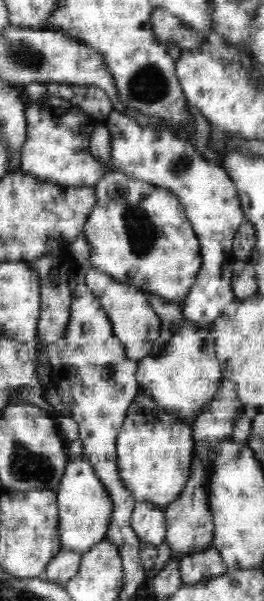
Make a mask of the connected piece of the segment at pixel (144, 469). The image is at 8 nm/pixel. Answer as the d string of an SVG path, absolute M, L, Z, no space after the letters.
M141 391L129 405L116 439L118 477L137 502L149 502L165 510L179 499L188 483L193 460L191 425L180 417L167 414Z

